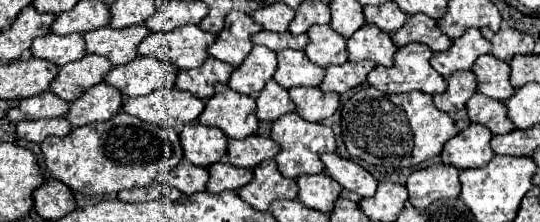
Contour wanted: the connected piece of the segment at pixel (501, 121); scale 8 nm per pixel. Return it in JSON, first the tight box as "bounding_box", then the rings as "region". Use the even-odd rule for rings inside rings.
{"bounding_box":[467,93,515,135],"region":[[[475,93],[469,101],[467,101],[467,115],[473,123],[485,125],[491,129],[493,135],[505,135],[509,131],[515,129],[515,125],[507,119],[507,107],[505,103],[491,99],[487,95]]]}

